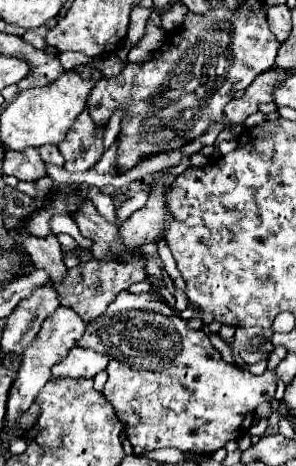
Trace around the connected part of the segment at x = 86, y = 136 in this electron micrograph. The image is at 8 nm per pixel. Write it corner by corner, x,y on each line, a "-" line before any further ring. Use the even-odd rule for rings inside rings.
83,112
73,128
67,132
65,142
59,144
59,150
65,158
63,168
69,172
85,172
89,170
99,156
103,154
103,132
105,128
95,128
89,124
89,114

